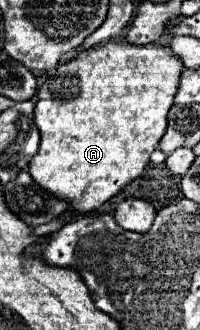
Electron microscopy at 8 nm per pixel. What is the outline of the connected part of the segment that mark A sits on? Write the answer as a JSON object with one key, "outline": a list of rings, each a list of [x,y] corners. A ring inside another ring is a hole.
{"outline":[[[106,41],[94,49],[78,51],[72,59],[50,71],[36,95],[38,103],[34,115],[42,143],[40,151],[30,161],[28,173],[32,179],[56,197],[66,199],[78,213],[100,207],[136,179],[166,131],[166,117],[184,69],[180,57],[168,51],[170,49],[156,43],[136,47],[128,41]]]}

